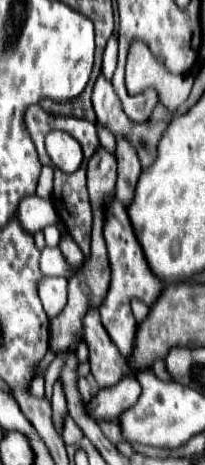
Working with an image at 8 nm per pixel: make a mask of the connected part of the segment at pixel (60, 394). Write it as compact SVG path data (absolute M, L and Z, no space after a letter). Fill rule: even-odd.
M56 380L54 384L54 396L52 396L52 422L54 428L58 432L58 436L62 436L62 428L64 428L64 418L68 416L68 404L64 400L64 388L60 388L60 380Z

